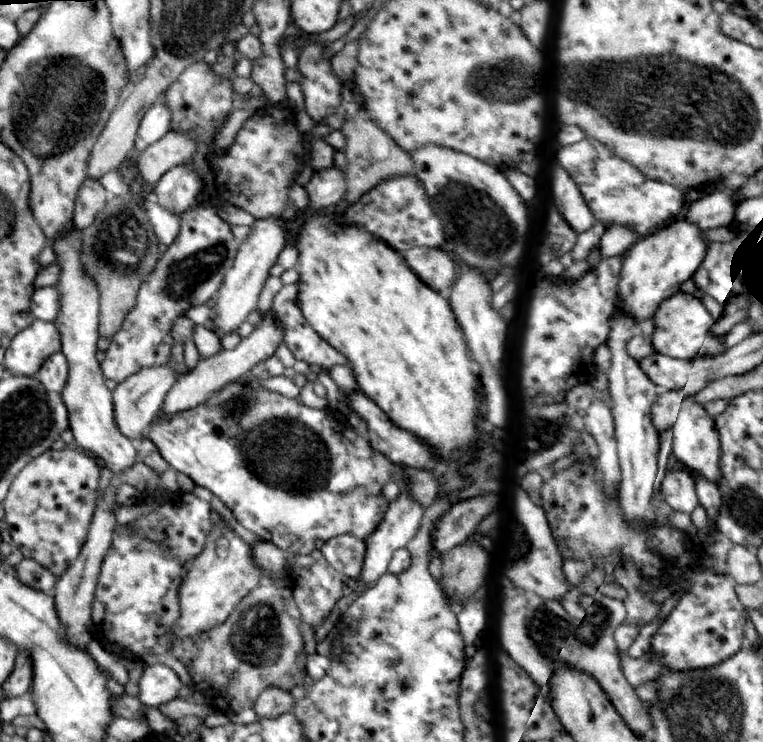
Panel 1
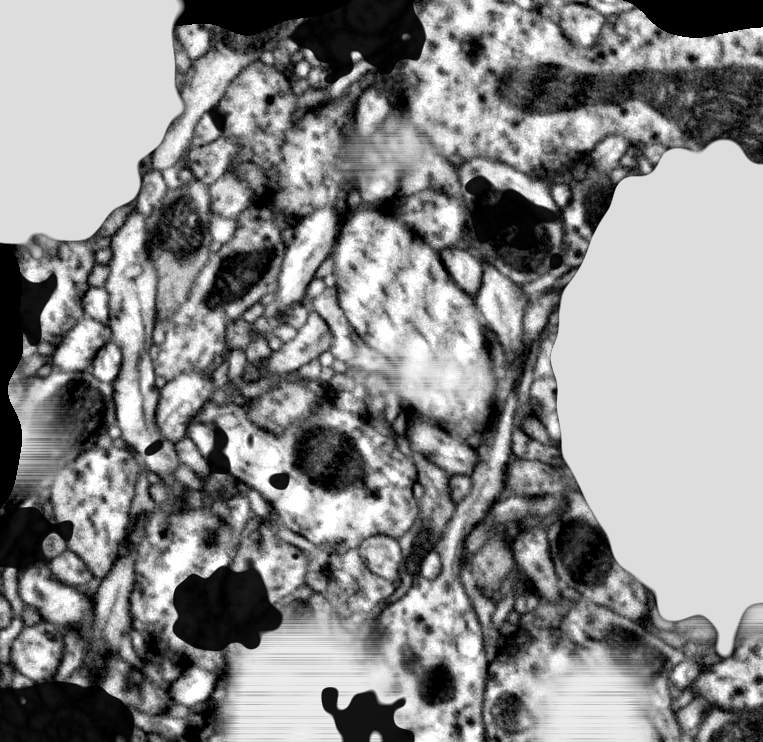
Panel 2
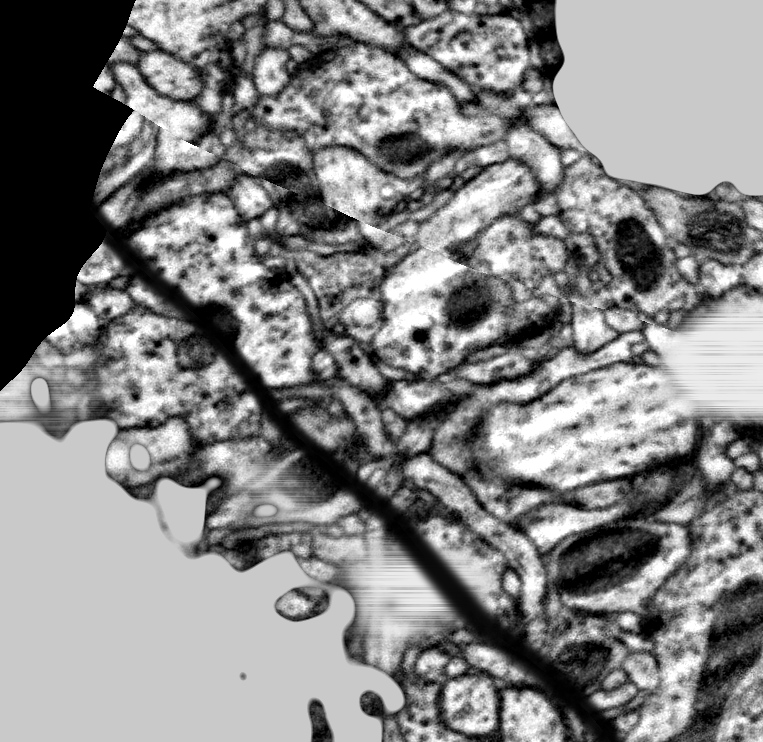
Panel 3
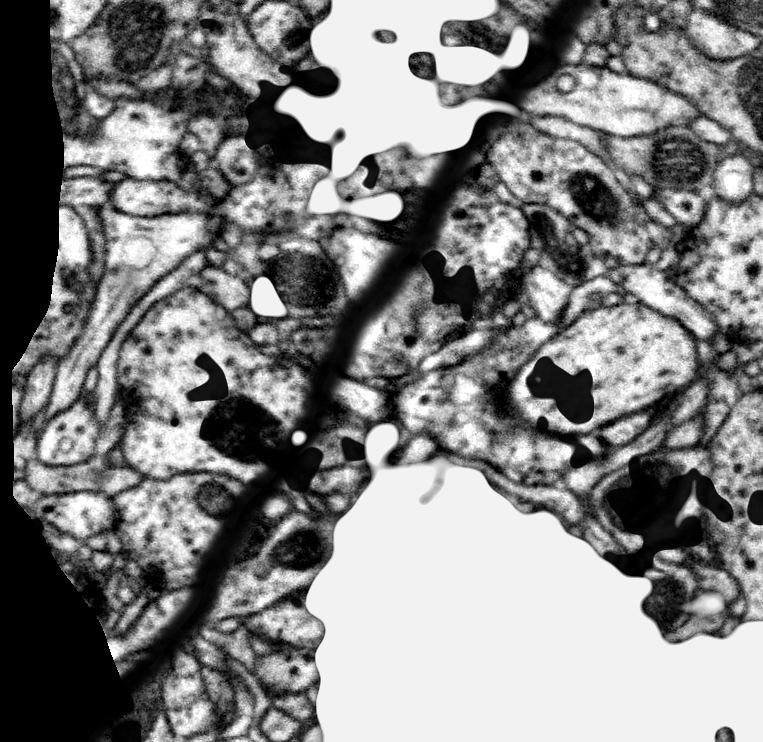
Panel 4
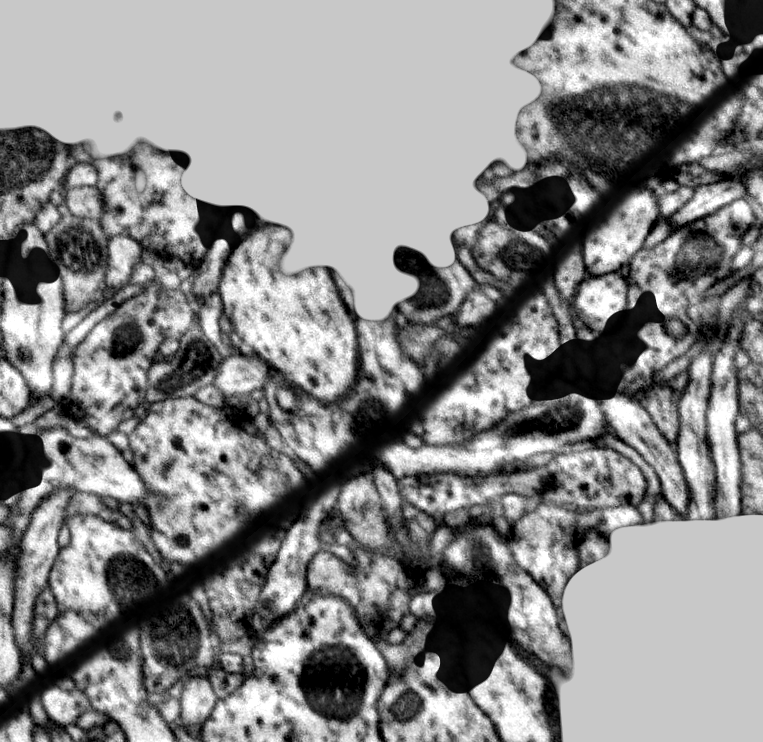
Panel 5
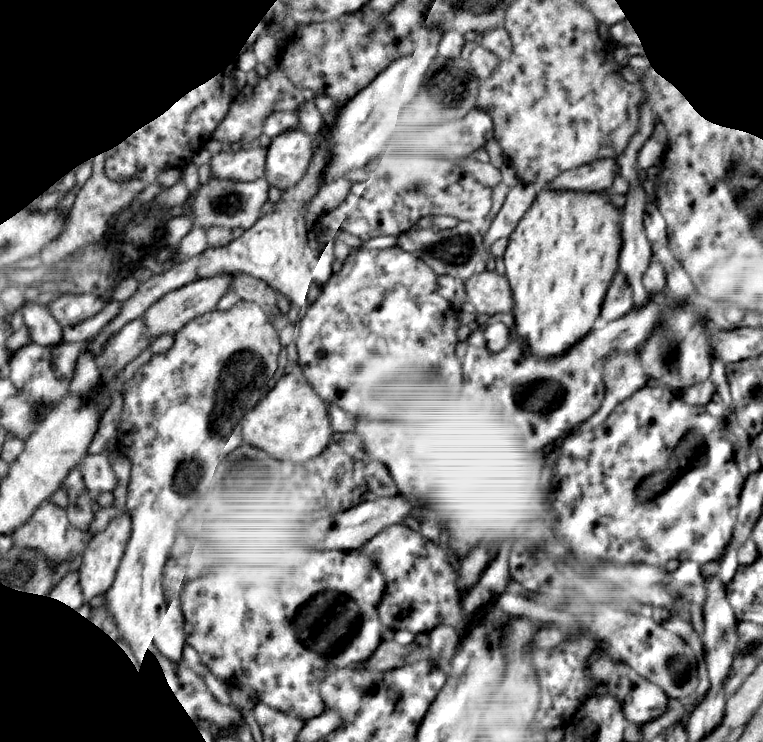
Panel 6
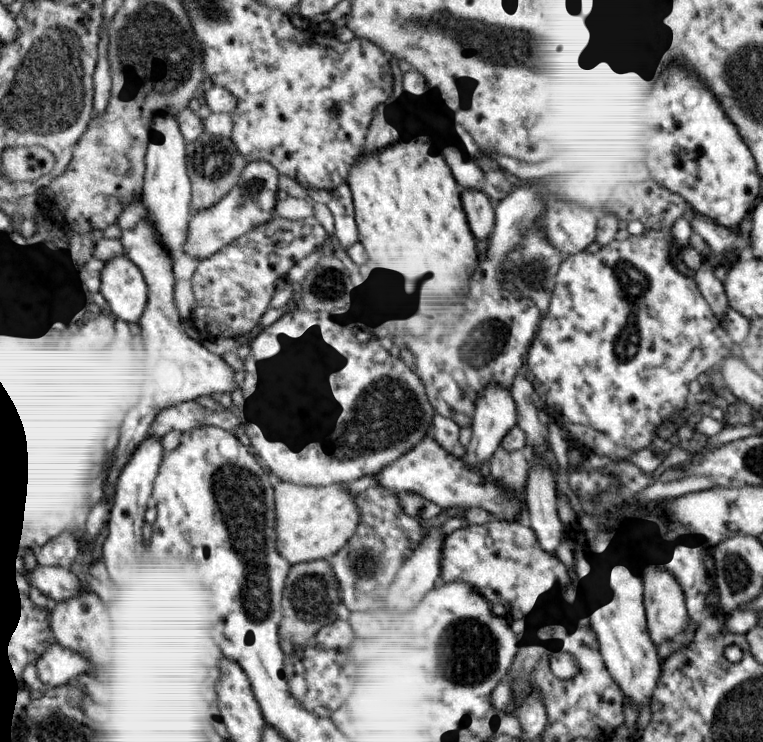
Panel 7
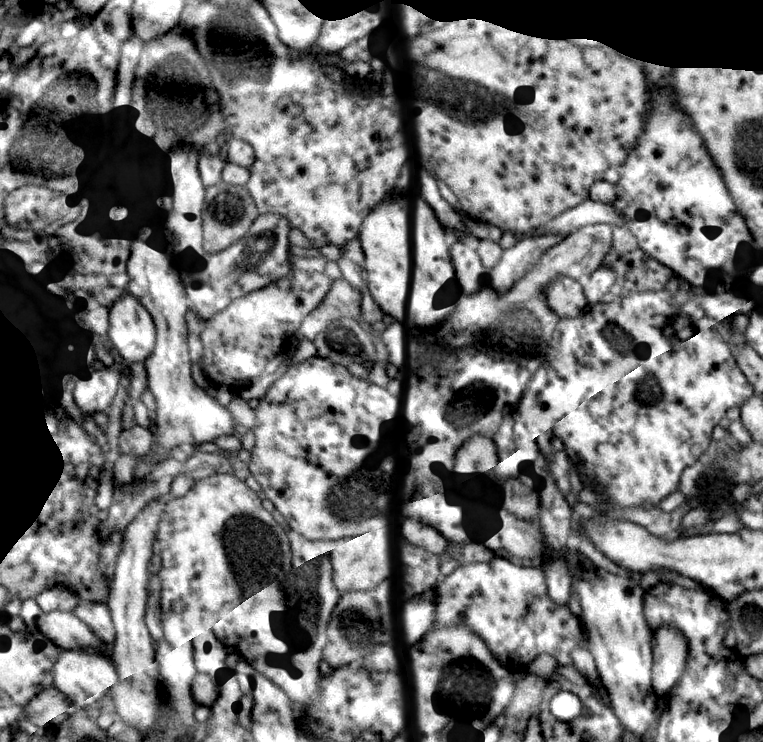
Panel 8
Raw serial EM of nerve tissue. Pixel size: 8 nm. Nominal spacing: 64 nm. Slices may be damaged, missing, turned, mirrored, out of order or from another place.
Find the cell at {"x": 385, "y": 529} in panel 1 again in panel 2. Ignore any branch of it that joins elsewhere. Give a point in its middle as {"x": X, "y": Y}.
{"x": 437, "y": 509}

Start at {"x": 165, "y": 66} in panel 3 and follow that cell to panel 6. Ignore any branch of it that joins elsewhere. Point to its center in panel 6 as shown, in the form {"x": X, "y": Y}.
{"x": 105, "y": 555}

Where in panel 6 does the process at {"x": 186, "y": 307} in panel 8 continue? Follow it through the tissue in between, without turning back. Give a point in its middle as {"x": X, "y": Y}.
{"x": 276, "y": 252}

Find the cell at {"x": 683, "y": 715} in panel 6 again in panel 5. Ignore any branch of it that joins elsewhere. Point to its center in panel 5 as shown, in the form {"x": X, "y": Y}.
{"x": 611, "y": 441}

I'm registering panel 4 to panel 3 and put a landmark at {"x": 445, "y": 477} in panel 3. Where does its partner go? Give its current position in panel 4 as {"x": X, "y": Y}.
{"x": 466, "y": 458}

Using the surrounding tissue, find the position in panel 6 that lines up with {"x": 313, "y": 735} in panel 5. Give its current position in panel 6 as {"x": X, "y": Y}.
{"x": 273, "y": 641}

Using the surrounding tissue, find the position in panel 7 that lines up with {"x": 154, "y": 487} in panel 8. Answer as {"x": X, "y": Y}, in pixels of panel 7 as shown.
{"x": 148, "y": 440}

